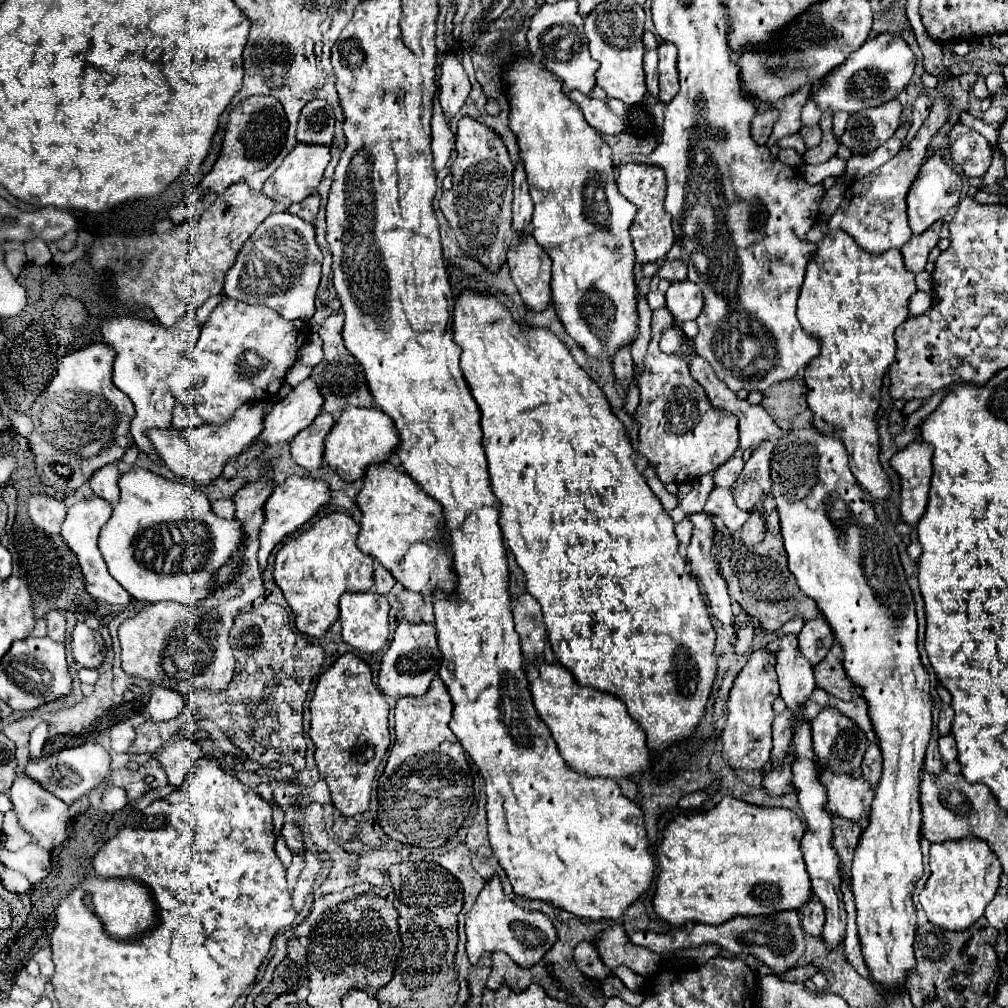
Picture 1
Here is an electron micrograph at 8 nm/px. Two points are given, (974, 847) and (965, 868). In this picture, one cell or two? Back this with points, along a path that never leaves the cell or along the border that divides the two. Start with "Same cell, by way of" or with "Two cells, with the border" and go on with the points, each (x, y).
Same cell, by way of (956, 863)

